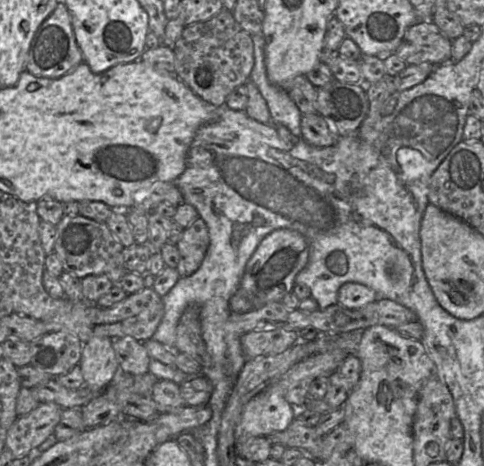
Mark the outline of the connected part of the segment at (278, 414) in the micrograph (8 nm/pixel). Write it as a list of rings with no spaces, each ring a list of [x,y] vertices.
[[[265,388],[243,407],[235,429],[235,442],[239,437],[265,437],[285,431],[297,411],[278,392]]]

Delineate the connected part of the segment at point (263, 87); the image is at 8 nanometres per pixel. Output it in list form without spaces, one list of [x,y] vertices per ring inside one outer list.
[[[256,34],[254,51],[254,66],[250,80],[254,82],[265,99],[270,114],[271,124],[285,126],[294,136],[301,136],[301,112],[287,91],[273,83],[267,77],[265,66],[263,34]]]

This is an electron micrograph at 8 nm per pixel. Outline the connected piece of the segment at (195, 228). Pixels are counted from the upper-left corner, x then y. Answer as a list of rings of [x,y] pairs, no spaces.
[[[200,216],[184,229],[181,239],[175,244],[180,253],[176,268],[180,277],[190,276],[200,267],[209,241],[207,225]]]

